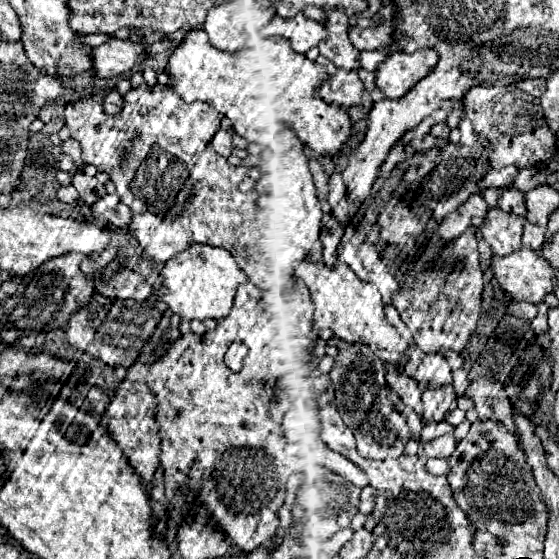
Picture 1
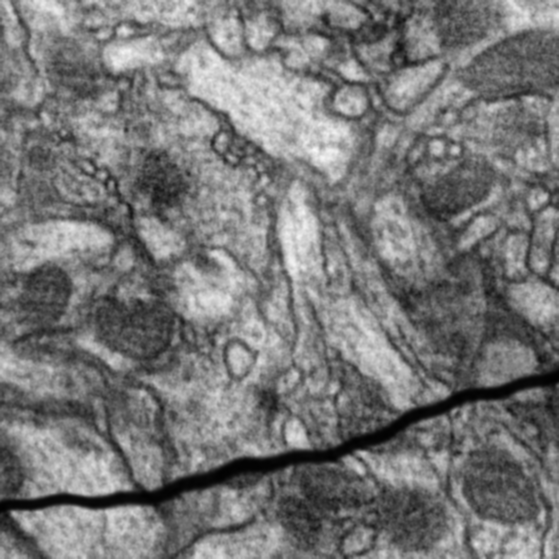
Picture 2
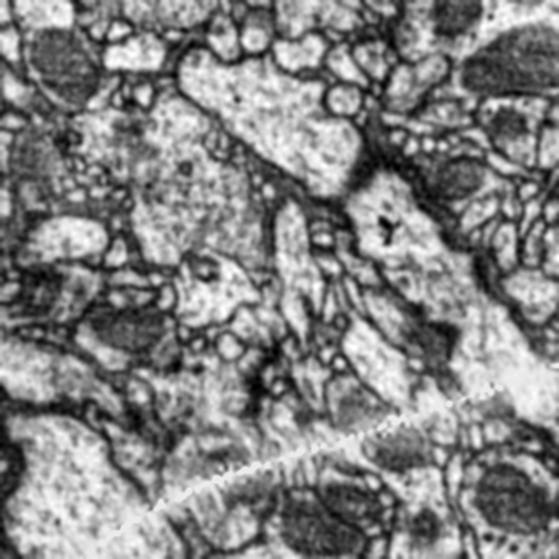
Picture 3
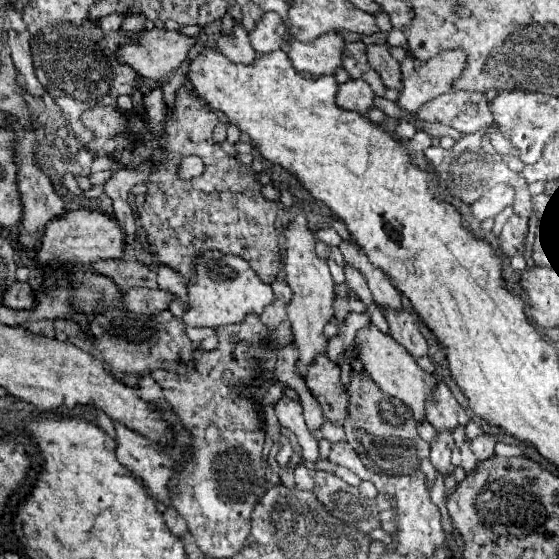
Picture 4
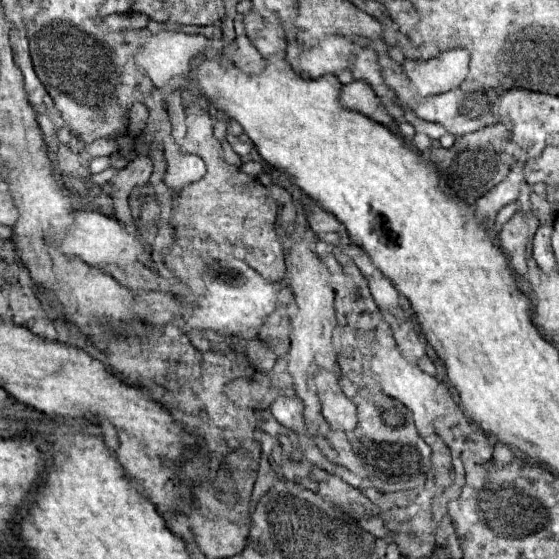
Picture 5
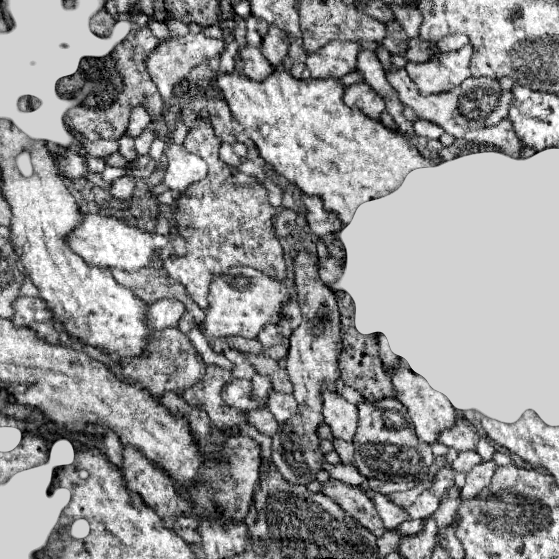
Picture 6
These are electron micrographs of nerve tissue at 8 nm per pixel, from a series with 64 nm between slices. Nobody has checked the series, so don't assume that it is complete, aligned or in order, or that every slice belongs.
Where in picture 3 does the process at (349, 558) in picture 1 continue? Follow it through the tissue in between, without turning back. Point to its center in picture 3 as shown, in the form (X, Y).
(378, 547)

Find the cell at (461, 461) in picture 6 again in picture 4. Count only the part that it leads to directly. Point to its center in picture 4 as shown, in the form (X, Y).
(484, 447)

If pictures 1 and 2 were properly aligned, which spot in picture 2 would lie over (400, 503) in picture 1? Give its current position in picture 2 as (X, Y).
(398, 496)

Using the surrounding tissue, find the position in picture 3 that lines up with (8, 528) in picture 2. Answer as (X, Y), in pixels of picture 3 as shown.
(4, 546)

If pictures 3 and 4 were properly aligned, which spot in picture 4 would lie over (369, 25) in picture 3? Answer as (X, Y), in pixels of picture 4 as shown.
(376, 22)

